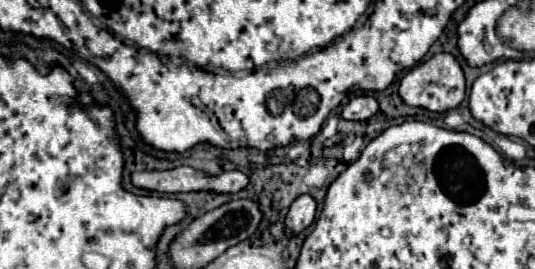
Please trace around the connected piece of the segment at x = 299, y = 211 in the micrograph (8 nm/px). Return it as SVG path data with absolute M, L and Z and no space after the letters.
M299 195L299 197L293 201L293 205L291 205L289 213L287 213L285 223L287 223L287 227L289 227L293 233L301 233L301 231L305 231L305 229L313 223L315 213L317 213L317 203L315 203L315 199L313 199L311 195Z

